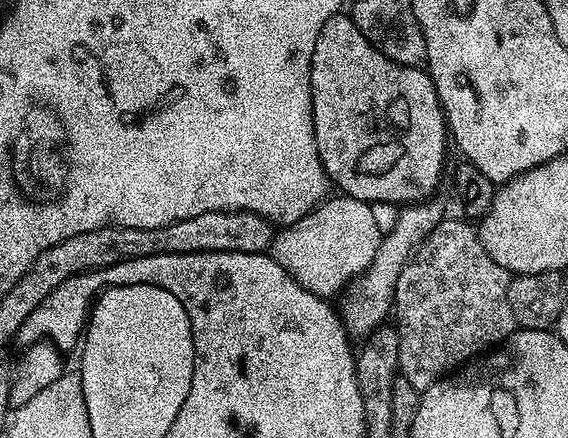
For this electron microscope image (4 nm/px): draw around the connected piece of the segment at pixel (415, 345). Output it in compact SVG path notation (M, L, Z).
M447 217L431 232L430 237L419 246L418 251L410 257L409 262L400 272L398 287L394 293L392 314L395 319L398 317L396 329L400 340L398 369L401 377L406 378L408 384L412 384L412 388L416 388L419 392L427 390L433 382L439 382L440 379L447 377L451 372L466 366L471 360L501 346L516 330L516 323L512 316L512 304L508 304L508 288L512 277L510 271L500 268L500 264L496 264L496 260L492 260L492 256L488 256L488 252L484 252L484 244L478 238L477 229L469 221L463 220L461 217L458 218Z

